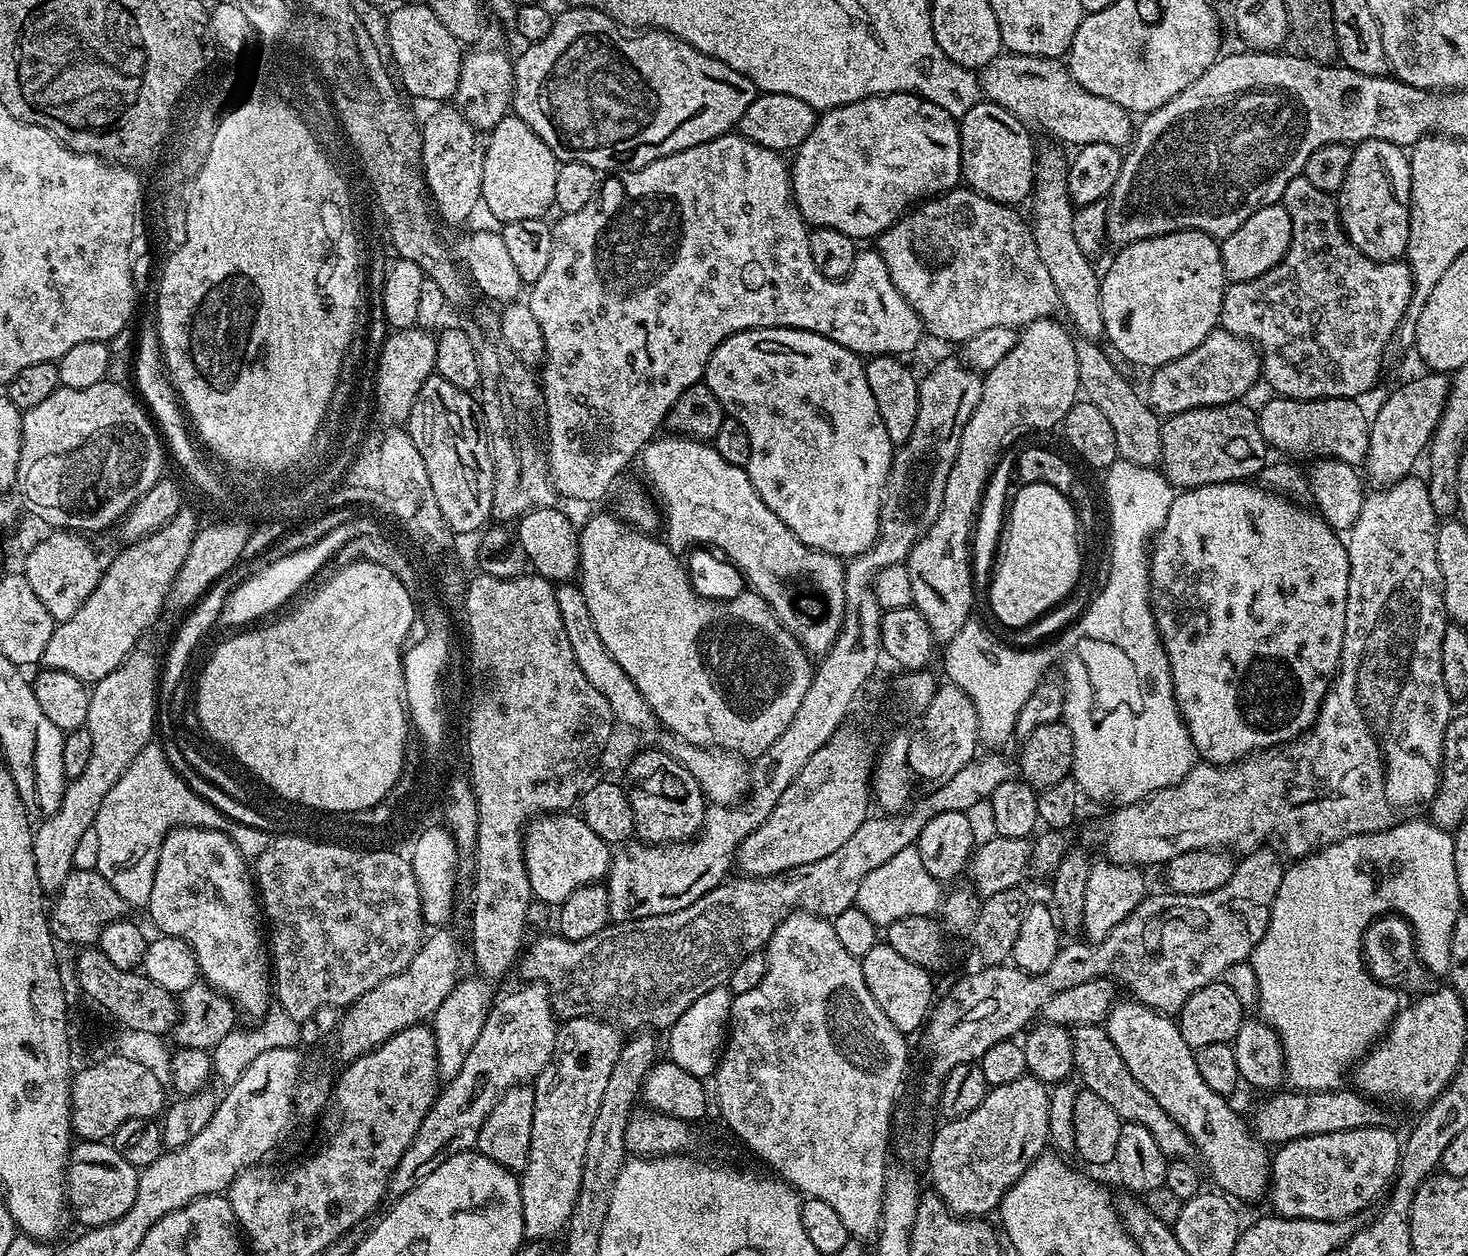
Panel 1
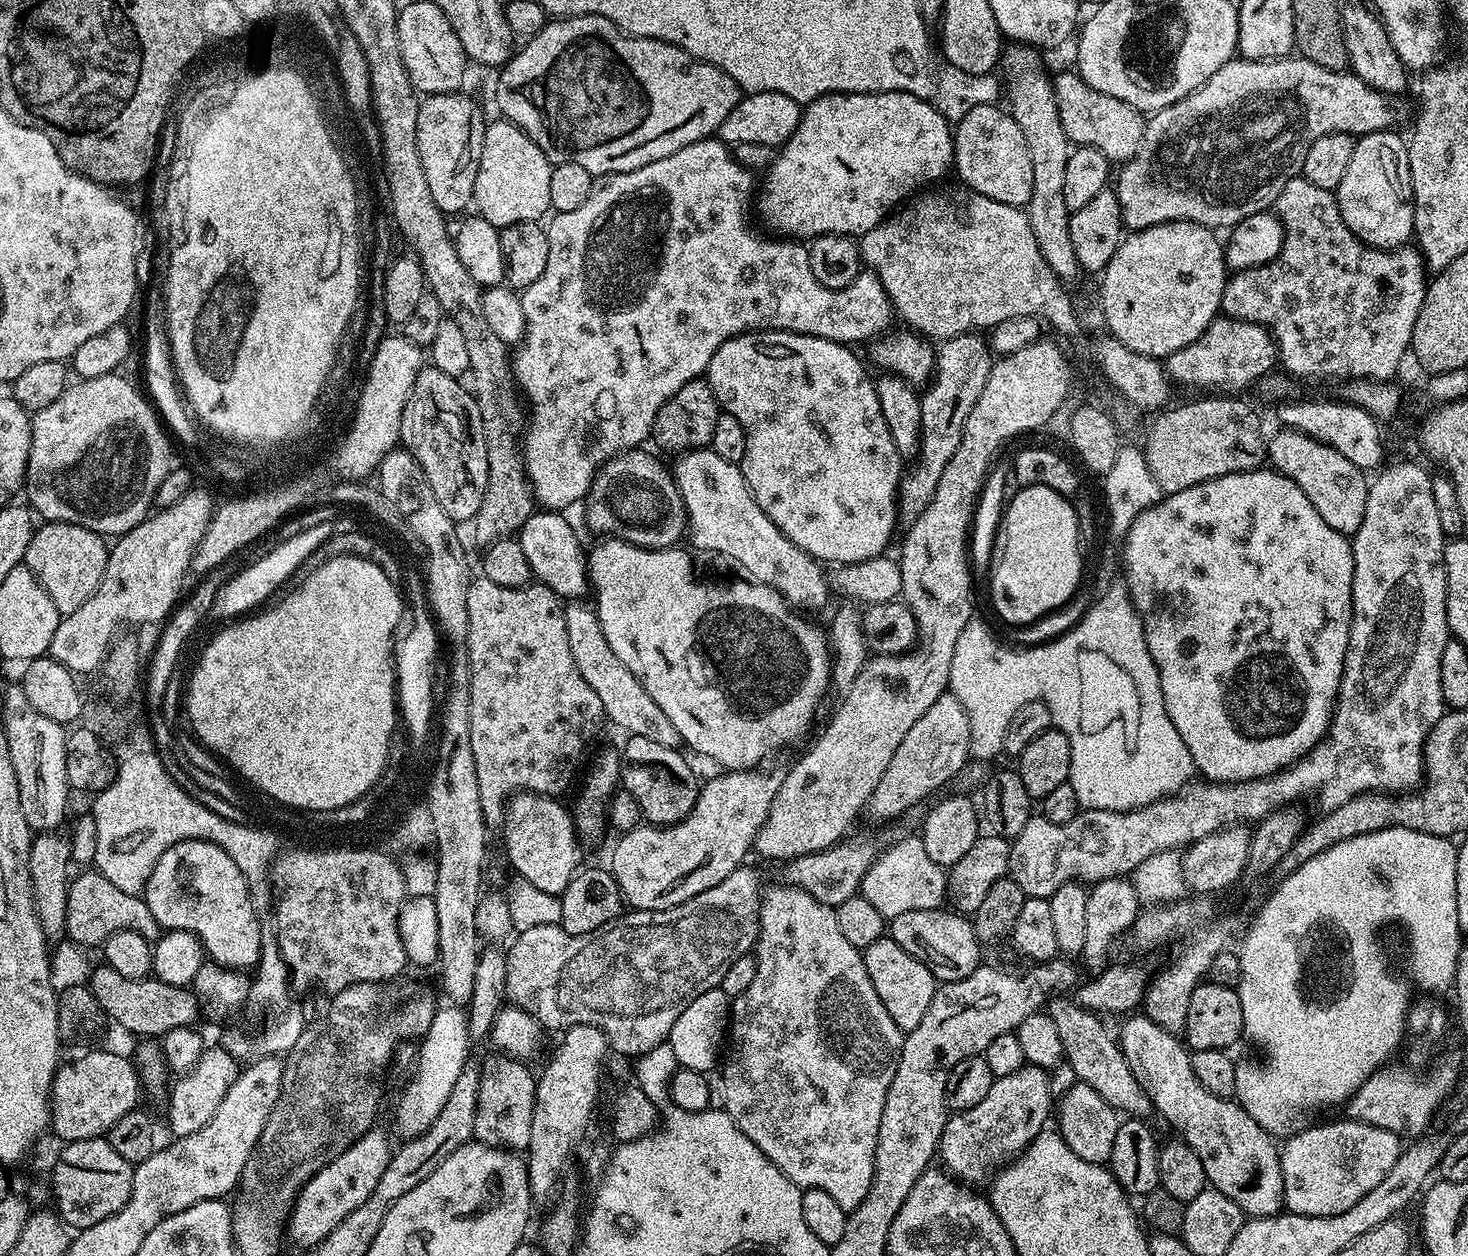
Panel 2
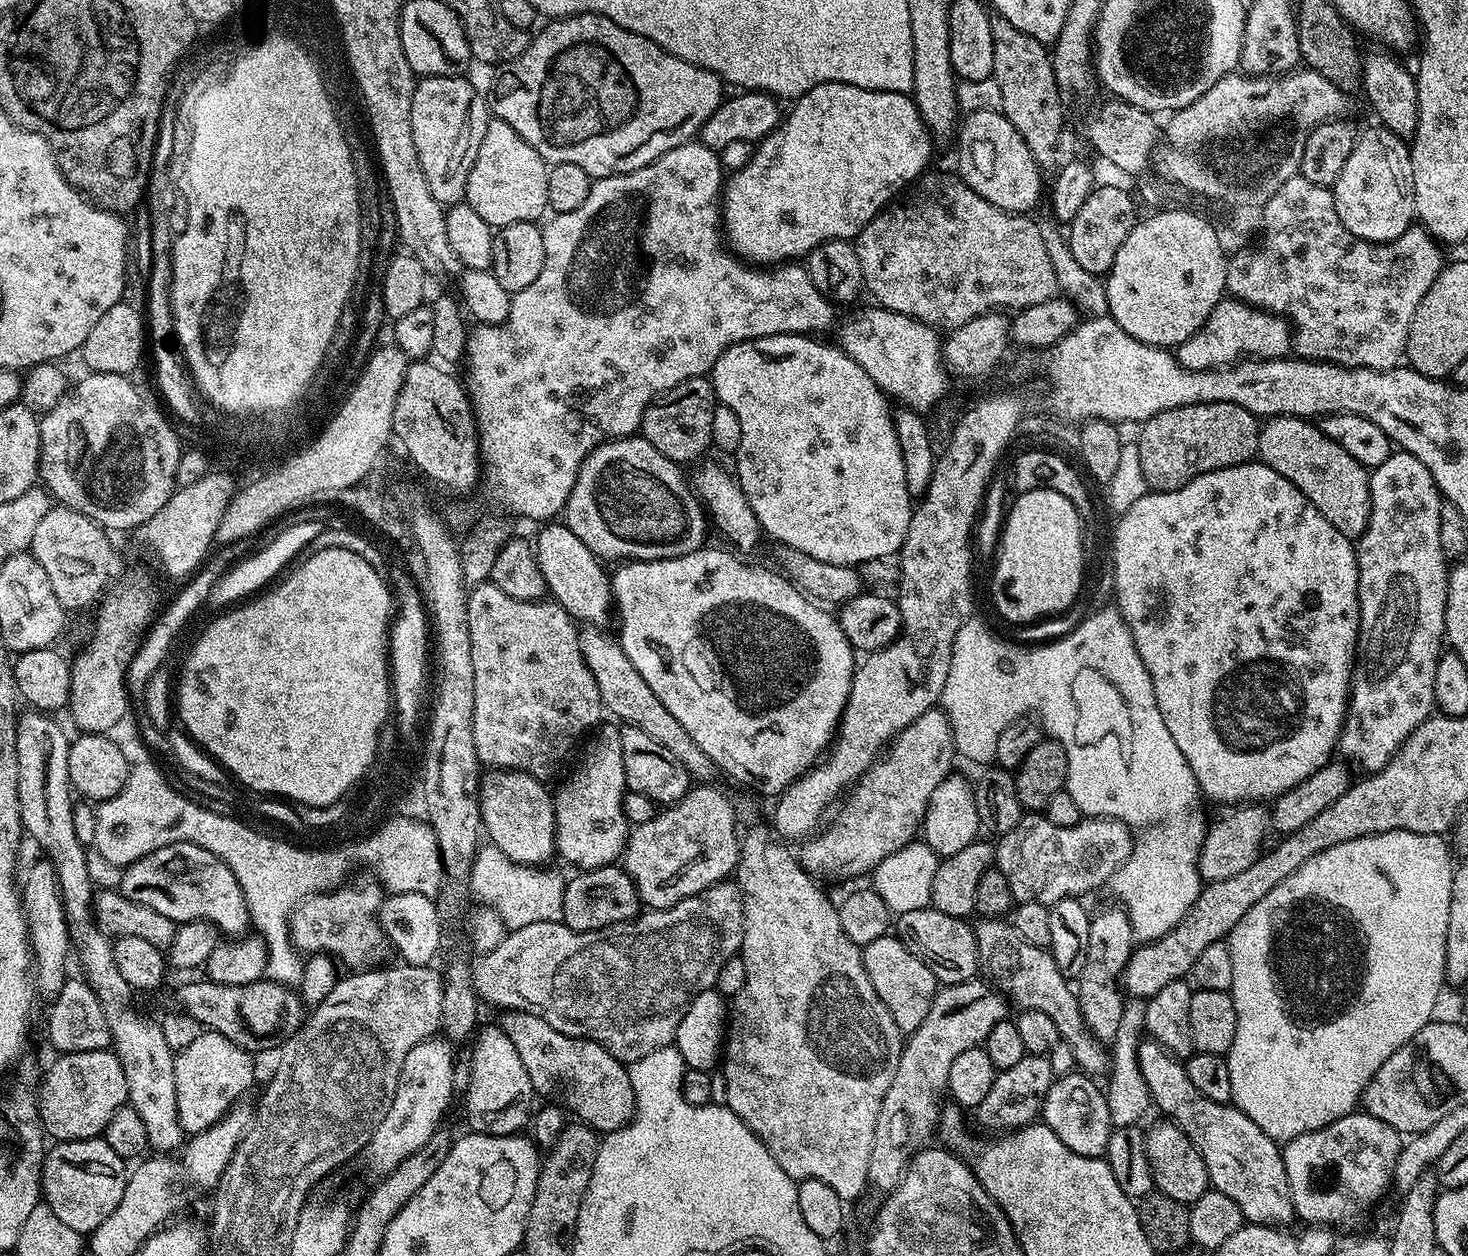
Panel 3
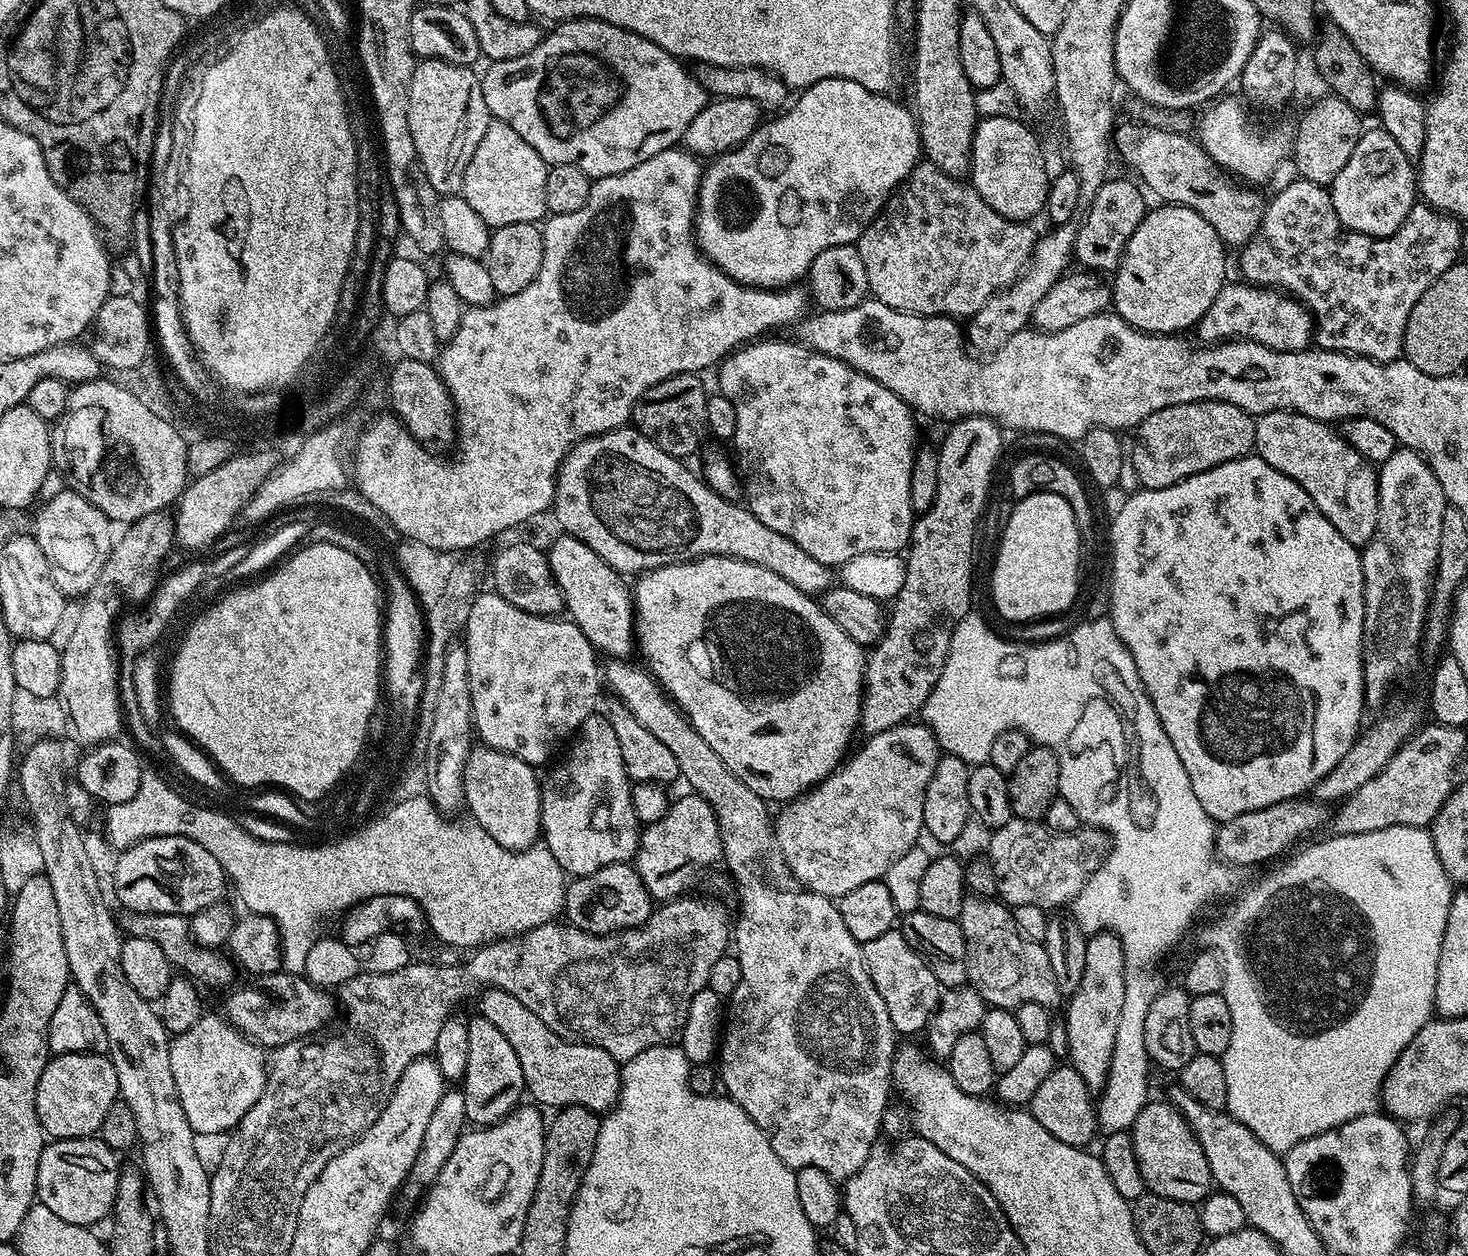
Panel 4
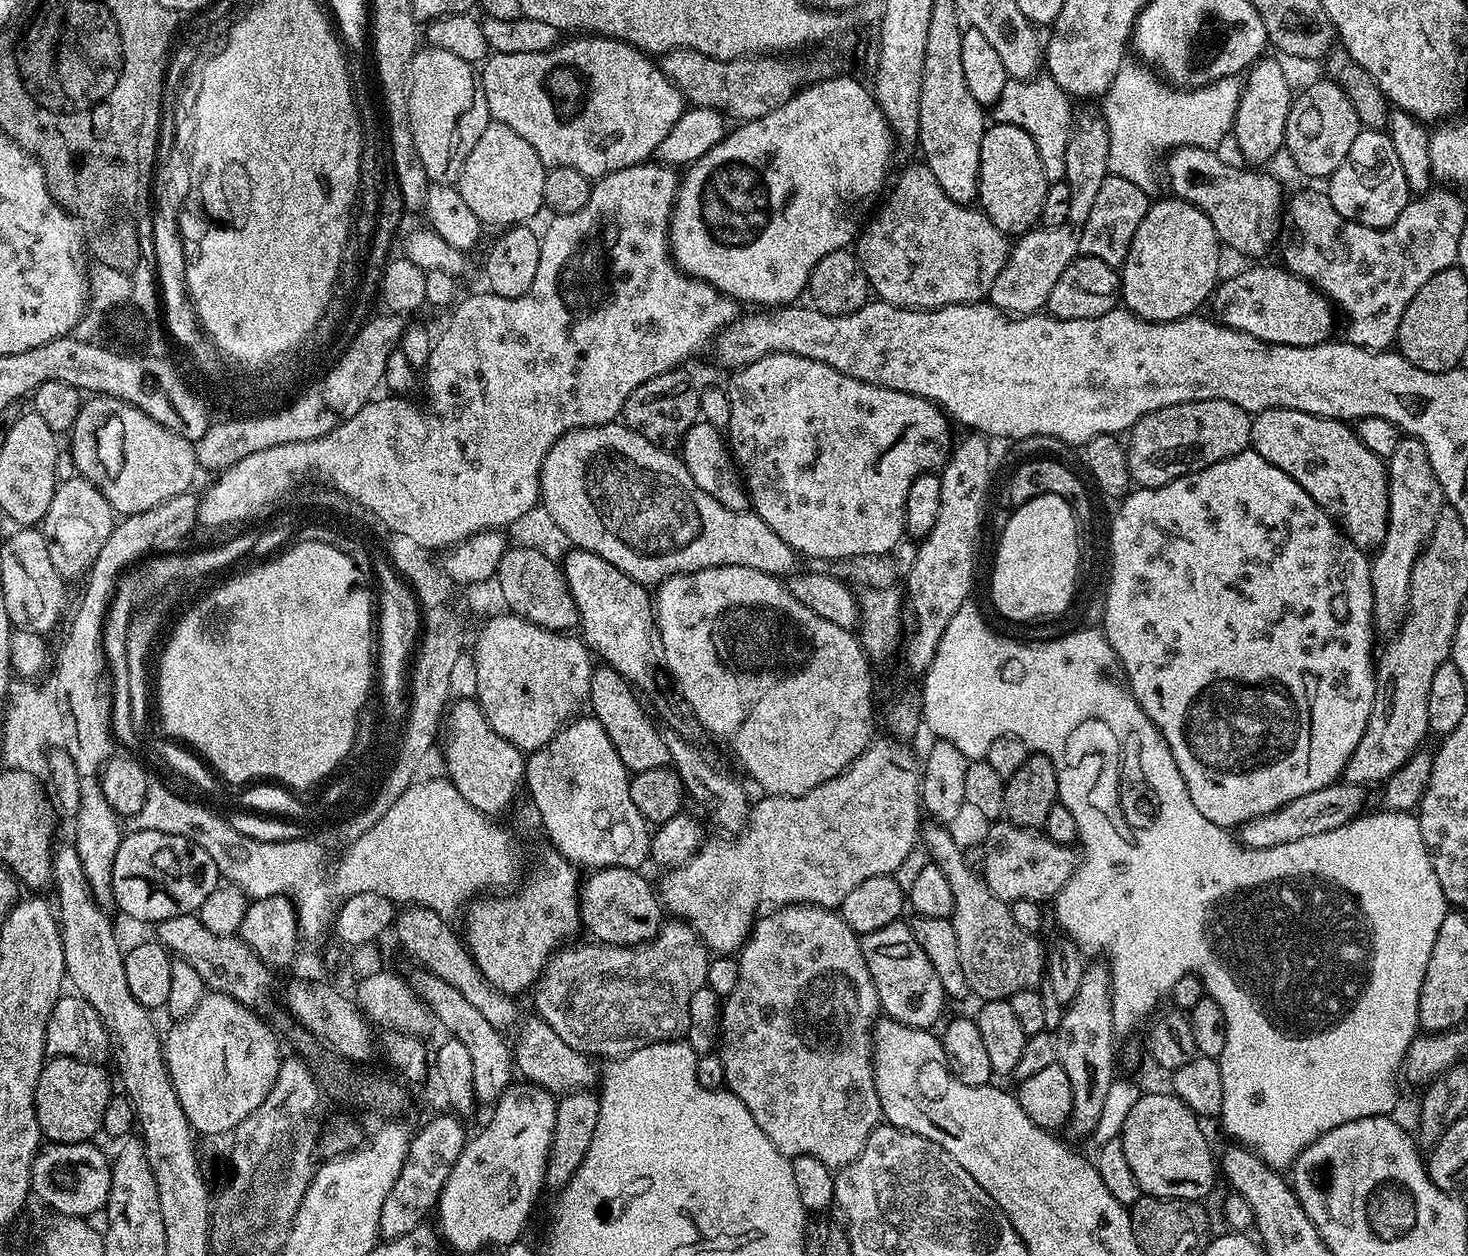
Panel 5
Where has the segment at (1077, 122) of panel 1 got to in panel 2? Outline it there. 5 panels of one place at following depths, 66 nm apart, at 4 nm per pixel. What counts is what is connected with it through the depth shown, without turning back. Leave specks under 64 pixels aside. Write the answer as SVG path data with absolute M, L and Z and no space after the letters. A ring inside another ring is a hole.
M1075 71L1060 72L1054 76L1057 110L1061 118L1062 130L1073 145L1085 144L1094 150L1102 150L1110 162L1127 162L1138 150L1144 136L1145 117L1126 102L1110 98L1094 90Z

